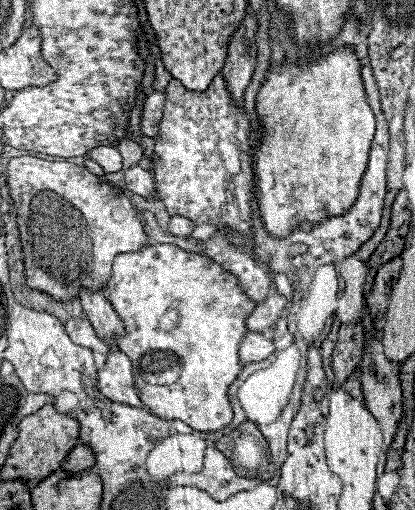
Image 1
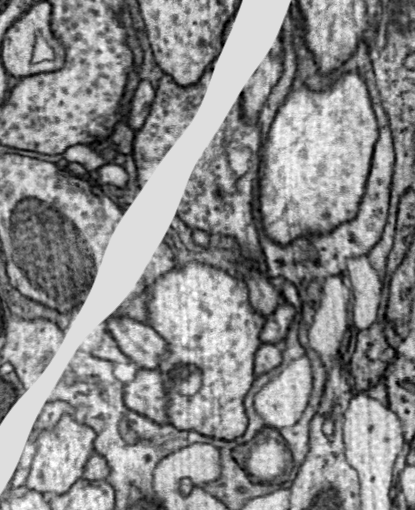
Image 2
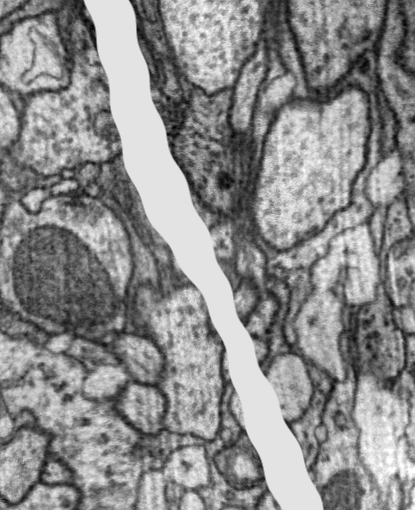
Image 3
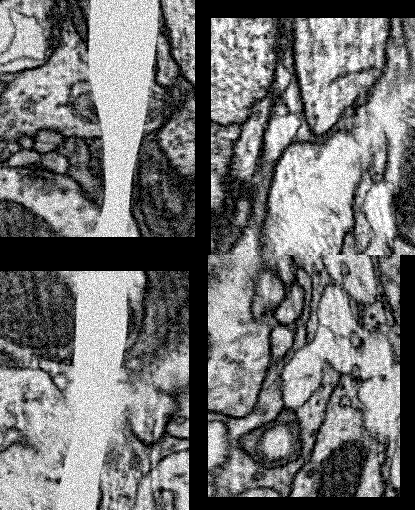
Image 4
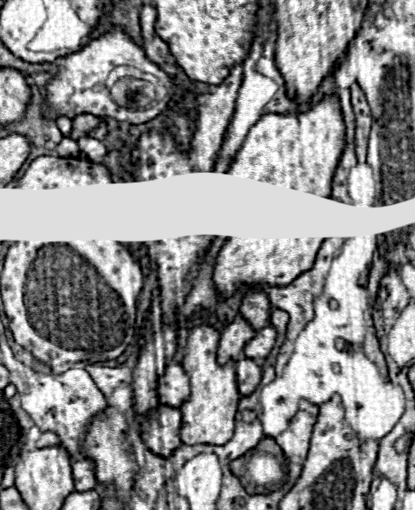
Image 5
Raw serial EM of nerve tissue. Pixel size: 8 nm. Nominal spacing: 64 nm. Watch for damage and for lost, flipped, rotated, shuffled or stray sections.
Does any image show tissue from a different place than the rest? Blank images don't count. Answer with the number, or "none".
none

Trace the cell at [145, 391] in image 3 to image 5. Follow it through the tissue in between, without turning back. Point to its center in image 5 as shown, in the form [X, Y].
[160, 428]

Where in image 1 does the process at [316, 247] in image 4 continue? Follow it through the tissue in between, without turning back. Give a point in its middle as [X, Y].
[316, 132]

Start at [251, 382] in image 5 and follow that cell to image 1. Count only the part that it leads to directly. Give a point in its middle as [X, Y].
[256, 348]

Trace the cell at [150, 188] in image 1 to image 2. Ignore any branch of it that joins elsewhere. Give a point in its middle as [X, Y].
[113, 175]

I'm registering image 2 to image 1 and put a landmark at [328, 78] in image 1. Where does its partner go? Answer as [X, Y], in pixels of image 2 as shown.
[343, 86]

